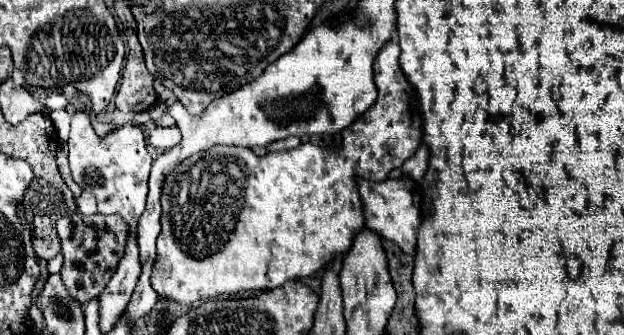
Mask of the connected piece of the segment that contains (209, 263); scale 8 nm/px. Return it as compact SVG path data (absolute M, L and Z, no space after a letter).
M389 41L383 45L383 49L379 51L375 63L373 63L373 71L375 71L375 85L379 89L379 97L377 101L361 115L361 119L355 119L343 133L343 147L339 151L335 149L323 149L323 147L315 147L311 143L303 143L297 149L289 149L289 151L279 151L279 153L267 153L265 157L255 157L255 153L251 149L241 149L241 147L209 147L207 151L201 151L201 155L193 155L187 157L183 163L179 163L163 181L163 189L161 189L161 235L159 235L159 243L157 243L157 257L155 257L155 265L153 265L153 275L151 275L151 285L157 291L157 295L161 299L167 301L175 301L179 305L193 305L195 301L203 301L203 299L211 299L211 297L219 297L219 295L233 295L233 293L241 293L241 291L265 291L265 289L275 289L279 285L283 285L289 279L303 279L309 277L313 273L317 273L319 269L323 269L335 255L349 251L351 239L353 235L363 229L363 213L359 207L359 193L355 191L355 175L371 179L371 181L383 181L387 179L389 171L393 167L401 167L407 159L411 159L417 151L417 147L421 145L421 133L419 133L419 99L415 89L411 87L411 83L407 81L407 77L403 75L401 67L399 67L399 45Z

